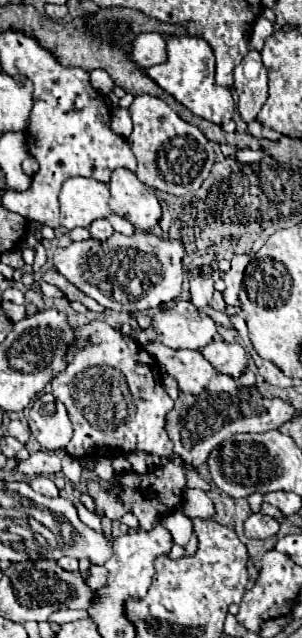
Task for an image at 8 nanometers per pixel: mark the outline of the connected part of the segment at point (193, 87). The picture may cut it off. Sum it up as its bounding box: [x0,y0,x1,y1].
[147,36,235,125]

